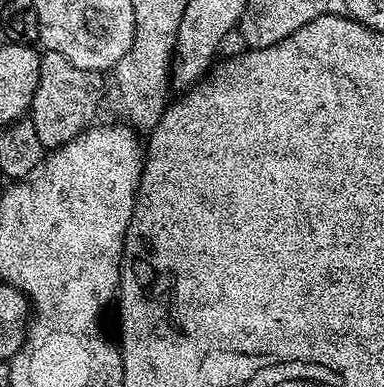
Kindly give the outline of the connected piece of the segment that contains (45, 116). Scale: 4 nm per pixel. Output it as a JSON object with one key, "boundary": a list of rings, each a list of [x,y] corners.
{"boundary":[[[44,51],[40,56],[38,89],[34,89],[34,101],[30,118],[45,149],[59,149],[64,143],[78,137],[93,122],[96,110],[104,99],[105,76],[98,71],[78,69],[70,65],[62,53]]]}

